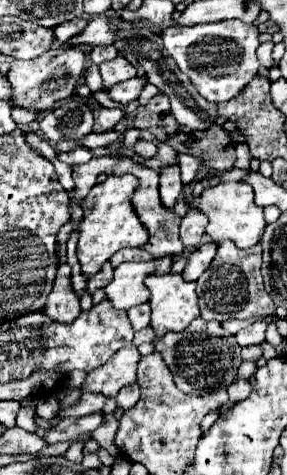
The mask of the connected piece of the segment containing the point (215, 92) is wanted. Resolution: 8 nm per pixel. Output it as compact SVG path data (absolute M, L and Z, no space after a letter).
M221 20L215 24L197 26L171 26L163 30L161 40L165 50L173 56L179 70L185 72L197 92L209 102L227 102L235 98L245 84L255 78L259 70L259 60L255 50L259 46L259 30L255 24L245 24L241 20Z

